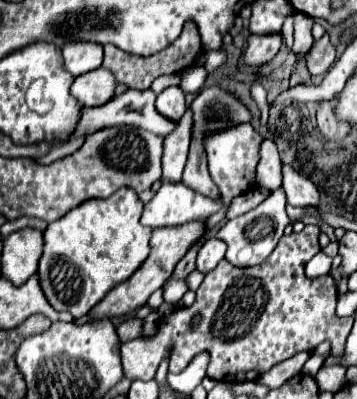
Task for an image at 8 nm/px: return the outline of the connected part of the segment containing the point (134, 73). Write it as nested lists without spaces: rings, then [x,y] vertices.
[[[188,21],[184,25],[178,40],[172,46],[168,46],[164,52],[158,52],[158,54],[148,56],[148,58],[140,58],[140,56],[122,52],[116,46],[104,46],[104,62],[102,62],[102,66],[114,74],[116,82],[122,82],[128,88],[146,90],[146,88],[150,88],[154,78],[158,78],[162,74],[176,74],[176,72],[182,72],[188,66],[192,66],[200,52],[204,52],[204,48],[202,48],[202,40],[200,40],[197,26],[192,21]]]

